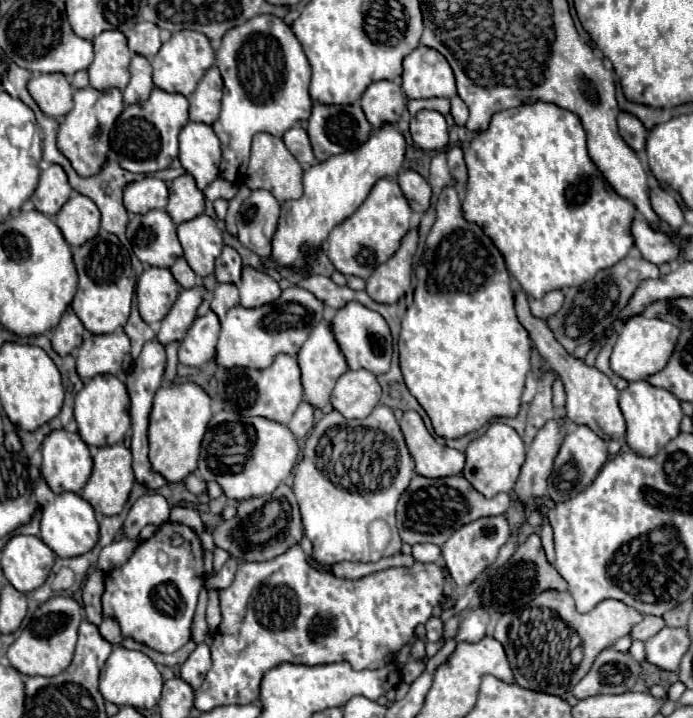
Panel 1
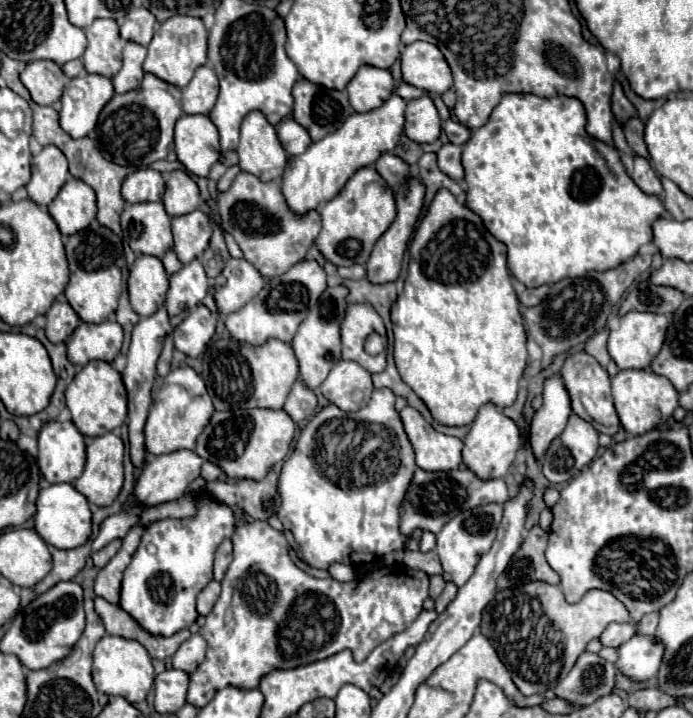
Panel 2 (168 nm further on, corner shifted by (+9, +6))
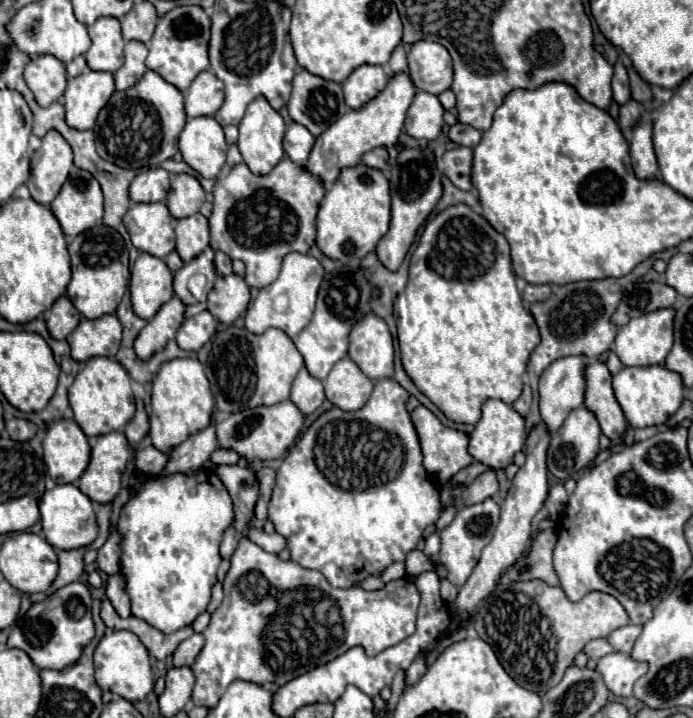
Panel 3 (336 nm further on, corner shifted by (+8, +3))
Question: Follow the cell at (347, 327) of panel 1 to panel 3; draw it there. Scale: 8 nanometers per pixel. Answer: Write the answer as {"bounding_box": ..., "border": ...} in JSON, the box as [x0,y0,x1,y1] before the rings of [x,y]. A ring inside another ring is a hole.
{"bounding_box":[349,316,393,380],"border":[[[363,316],[349,334],[349,358],[371,380],[393,376],[393,338],[383,318]]]}

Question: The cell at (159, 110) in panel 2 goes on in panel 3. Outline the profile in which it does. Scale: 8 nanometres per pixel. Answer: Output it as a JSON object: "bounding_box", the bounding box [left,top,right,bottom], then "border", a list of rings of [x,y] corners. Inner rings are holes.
{"bounding_box":[93,70,185,170],"border":[[[147,70],[139,84],[129,90],[115,92],[105,108],[99,112],[97,124],[93,128],[97,140],[97,154],[117,164],[119,168],[149,170],[157,168],[161,162],[177,154],[177,138],[185,124],[183,94],[169,82],[165,82],[157,72]]]}

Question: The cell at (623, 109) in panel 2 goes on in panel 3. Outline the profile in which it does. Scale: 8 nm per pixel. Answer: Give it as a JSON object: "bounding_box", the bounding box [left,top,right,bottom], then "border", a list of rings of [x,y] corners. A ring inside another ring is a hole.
{"bounding_box":[613,60,629,106],"border":[[[621,60],[615,64],[615,74],[613,74],[613,98],[619,106],[623,106],[625,102],[629,102],[629,78],[627,78],[627,70],[621,64]]]}

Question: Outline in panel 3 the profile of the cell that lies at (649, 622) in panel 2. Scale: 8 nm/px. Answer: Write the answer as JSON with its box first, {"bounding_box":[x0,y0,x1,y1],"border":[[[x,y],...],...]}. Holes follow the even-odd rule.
{"bounding_box":[609,624,643,652],"border":[[[629,624],[629,626],[623,626],[623,628],[617,628],[615,632],[609,634],[609,640],[613,644],[615,650],[619,652],[631,652],[633,646],[635,646],[635,640],[639,638],[643,626],[635,626],[635,624]]]}

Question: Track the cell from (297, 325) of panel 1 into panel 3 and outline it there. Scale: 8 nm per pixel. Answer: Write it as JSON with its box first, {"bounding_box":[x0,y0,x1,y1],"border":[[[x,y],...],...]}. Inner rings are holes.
{"bounding_box":[245,252,323,338],"border":[[[291,252],[283,258],[281,274],[275,282],[271,282],[267,288],[261,288],[257,298],[249,304],[245,312],[245,328],[251,334],[263,334],[269,328],[283,330],[289,338],[295,338],[311,320],[315,310],[315,300],[319,286],[323,282],[323,266],[317,258],[309,254]]]}

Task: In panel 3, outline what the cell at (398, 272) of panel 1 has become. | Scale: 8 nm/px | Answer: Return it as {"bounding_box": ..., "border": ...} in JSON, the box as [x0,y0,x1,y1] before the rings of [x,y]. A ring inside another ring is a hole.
{"bounding_box":[377,146,441,272],"border":[[[427,146],[401,148],[397,150],[397,156],[391,156],[391,164],[391,226],[387,236],[383,236],[377,244],[377,258],[387,270],[395,272],[411,248],[419,226],[425,222],[441,196],[441,170]]]}

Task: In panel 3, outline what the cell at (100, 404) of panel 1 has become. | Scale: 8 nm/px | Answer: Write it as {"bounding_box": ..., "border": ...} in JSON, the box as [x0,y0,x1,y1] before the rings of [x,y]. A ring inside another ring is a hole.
{"bounding_box":[69,358,135,436],"border":[[[91,358],[85,368],[75,376],[69,388],[69,404],[75,422],[87,436],[101,436],[123,428],[135,414],[135,402],[131,392],[131,378],[125,368],[111,358]]]}

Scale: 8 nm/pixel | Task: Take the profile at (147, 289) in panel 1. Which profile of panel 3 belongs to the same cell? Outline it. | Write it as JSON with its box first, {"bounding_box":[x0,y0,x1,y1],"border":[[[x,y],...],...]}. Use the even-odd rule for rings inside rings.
{"bounding_box":[131,254,173,320],"border":[[[139,254],[131,270],[131,302],[137,316],[151,320],[155,312],[173,298],[173,274],[161,258]]]}

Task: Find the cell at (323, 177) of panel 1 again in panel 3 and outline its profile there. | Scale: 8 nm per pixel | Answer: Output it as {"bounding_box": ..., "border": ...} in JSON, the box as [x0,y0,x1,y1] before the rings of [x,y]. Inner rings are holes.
{"bounding_box":[305,72,415,184],"border":[[[407,72],[389,76],[387,88],[379,92],[375,100],[367,102],[363,108],[347,112],[347,116],[341,116],[335,124],[331,124],[331,128],[327,128],[327,132],[323,132],[323,136],[315,140],[315,146],[307,158],[305,170],[311,172],[323,184],[333,184],[339,178],[339,172],[351,164],[359,164],[363,154],[379,146],[385,146],[385,148],[393,146],[403,130],[405,114],[413,96],[415,96],[415,86]]]}

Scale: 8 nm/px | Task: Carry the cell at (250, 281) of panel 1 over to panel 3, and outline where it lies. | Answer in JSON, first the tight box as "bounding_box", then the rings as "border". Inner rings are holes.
{"bounding_box":[207,272,251,324],"border":[[[233,272],[229,276],[217,276],[207,298],[207,310],[219,322],[229,324],[247,310],[249,300],[251,292],[245,278]]]}

